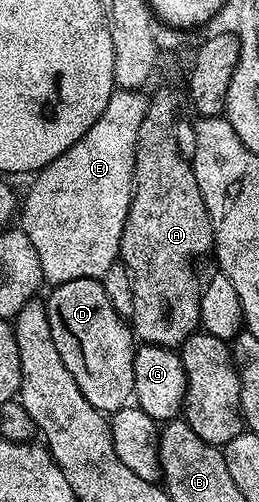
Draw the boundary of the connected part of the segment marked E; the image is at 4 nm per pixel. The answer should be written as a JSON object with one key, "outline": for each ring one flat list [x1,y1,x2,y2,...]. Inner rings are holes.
{"outline":[[116,89,108,100,107,110,103,110,103,114,99,114,99,122,95,122,95,126,91,126,91,130,87,130,87,134,83,134,83,138,79,138,79,142,75,142,75,146,71,146,71,150,59,154,59,158,55,158,55,162,51,162,45,168,42,168,40,172,30,179,33,181,30,182,25,196,23,192,23,203,19,208,19,228,20,231,27,234,27,238,31,238,31,246,35,246,35,254,39,254,39,266,43,270,45,280,48,283,51,282,50,285,56,286,63,282,75,282,75,278,96,280,105,276,107,270,111,270,111,266,118,263,121,255,123,226,127,222,127,214,133,197,135,146,137,145,140,123,143,122,143,116,147,108,148,99,144,93,137,90]]}

